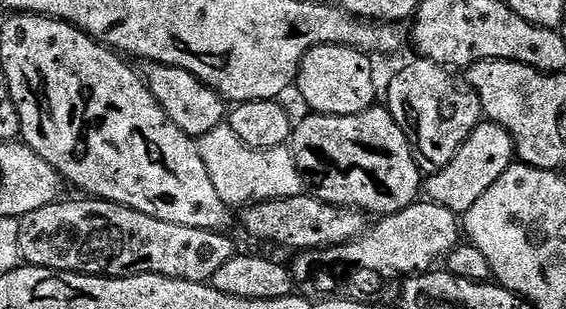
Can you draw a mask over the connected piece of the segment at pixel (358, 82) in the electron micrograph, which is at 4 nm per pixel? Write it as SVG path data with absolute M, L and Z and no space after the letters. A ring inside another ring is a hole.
M317 44L304 55L296 76L295 91L300 91L309 113L321 116L362 114L377 103L376 80L372 77L369 53L341 44Z

